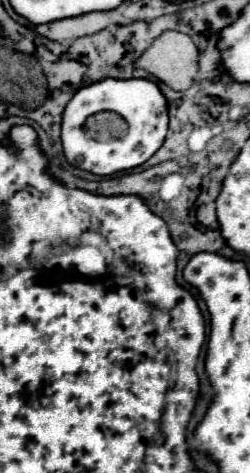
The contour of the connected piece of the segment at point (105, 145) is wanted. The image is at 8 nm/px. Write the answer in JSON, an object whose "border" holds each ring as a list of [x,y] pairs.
{"border":[[[101,79],[81,87],[63,111],[61,141],[71,165],[95,175],[111,175],[143,165],[165,141],[167,99],[149,79]]]}

